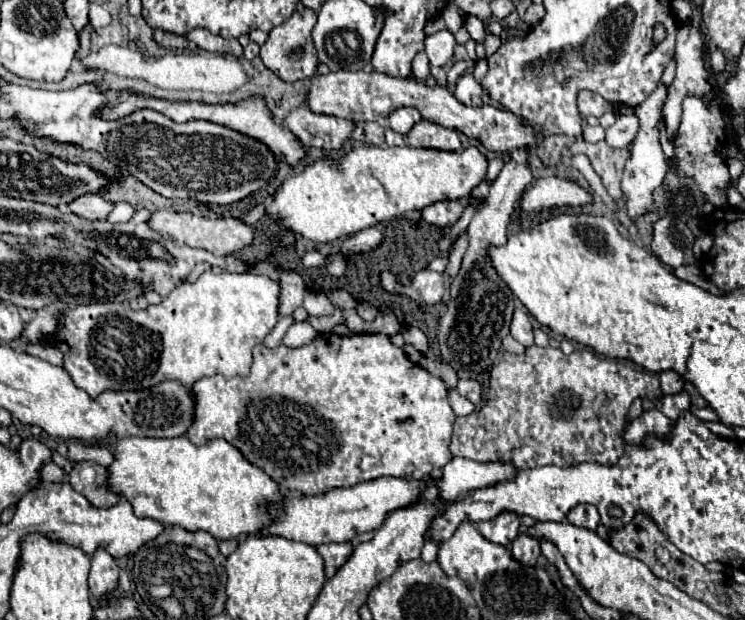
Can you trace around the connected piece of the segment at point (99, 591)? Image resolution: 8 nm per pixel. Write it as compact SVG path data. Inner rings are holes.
M99 548L91 556L91 572L89 572L89 590L93 598L105 598L107 592L119 588L119 566L103 548Z

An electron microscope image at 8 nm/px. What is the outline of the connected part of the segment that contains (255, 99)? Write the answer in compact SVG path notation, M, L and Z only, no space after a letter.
M129 94L127 98L123 98L119 104L113 104L113 106L105 106L97 112L99 118L105 118L105 120L119 120L139 108L151 108L151 110L157 110L159 114L163 116L169 116L173 122L189 122L189 120L207 120L207 122L215 122L215 124L221 124L221 126L227 126L239 134L245 134L249 138L255 138L259 142L263 142L277 158L283 156L283 160L289 164L289 166L297 166L301 158L307 156L307 150L303 148L303 144L299 142L299 138L295 138L295 134L291 134L289 128L281 126L275 122L271 110L267 108L267 102L261 94L255 94L255 96L249 96L249 98L243 98L239 102L223 102L223 104L205 104L205 102L181 102L181 100L163 100L163 98L153 98L153 96L139 96L139 94Z

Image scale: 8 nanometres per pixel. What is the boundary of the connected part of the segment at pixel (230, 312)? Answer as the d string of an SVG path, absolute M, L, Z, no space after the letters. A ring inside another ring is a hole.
M203 272L193 284L183 282L179 288L175 288L167 298L163 298L159 304L149 304L145 310L131 310L127 304L79 304L71 310L67 310L59 319L56 333L65 333L65 342L69 346L69 350L65 352L65 360L63 360L63 368L71 374L73 382L77 388L85 390L91 398L97 398L101 392L105 390L143 390L143 388L151 388L157 386L163 380L177 380L183 386L191 386L193 382L205 378L205 376L215 376L215 374L223 374L225 378L233 378L233 376L245 376L247 370L251 368L251 350L255 344L261 344L265 334L277 324L279 314L277 314L277 296L279 296L279 284L273 282L267 276L257 276L251 272L243 272L243 274L231 274L231 272L223 272L223 274L213 274L213 272Z

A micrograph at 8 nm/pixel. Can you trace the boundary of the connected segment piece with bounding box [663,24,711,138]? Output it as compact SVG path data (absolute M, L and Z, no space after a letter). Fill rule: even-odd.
M683 24L677 30L677 46L675 46L675 62L677 62L677 74L673 84L667 88L667 98L663 104L663 118L667 124L667 136L675 136L679 122L681 122L681 102L685 96L701 96L707 98L711 92L711 84L709 84L709 70L705 66L703 60L703 38L699 34L697 28L693 28L691 24Z

